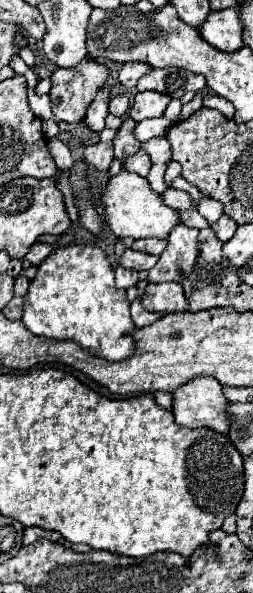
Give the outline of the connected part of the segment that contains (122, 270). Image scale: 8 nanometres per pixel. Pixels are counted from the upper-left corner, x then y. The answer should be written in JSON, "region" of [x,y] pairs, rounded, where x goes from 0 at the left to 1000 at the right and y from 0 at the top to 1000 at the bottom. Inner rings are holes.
{"region":[[[458,447],[458,484],[466,487],[506,487],[506,484],[522,484],[538,477],[545,477],[545,457]]]}

